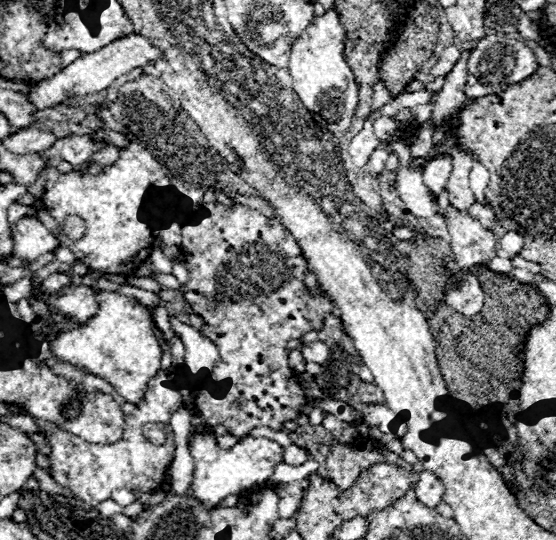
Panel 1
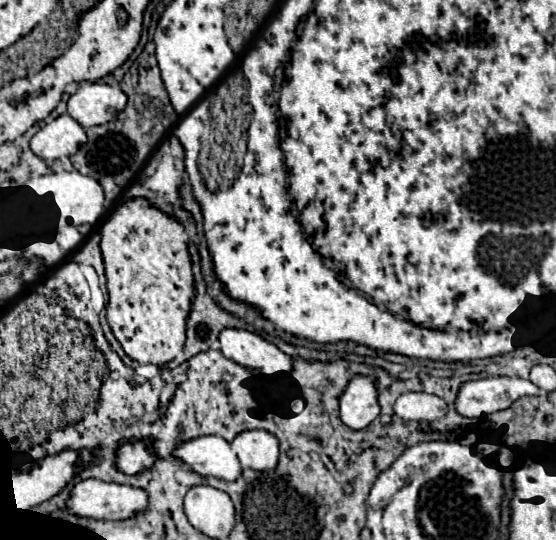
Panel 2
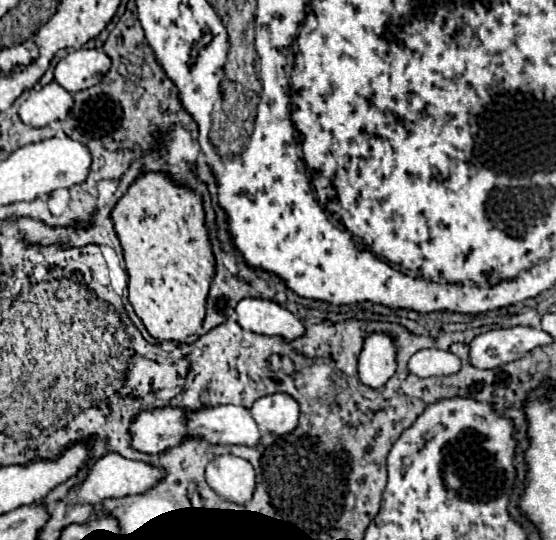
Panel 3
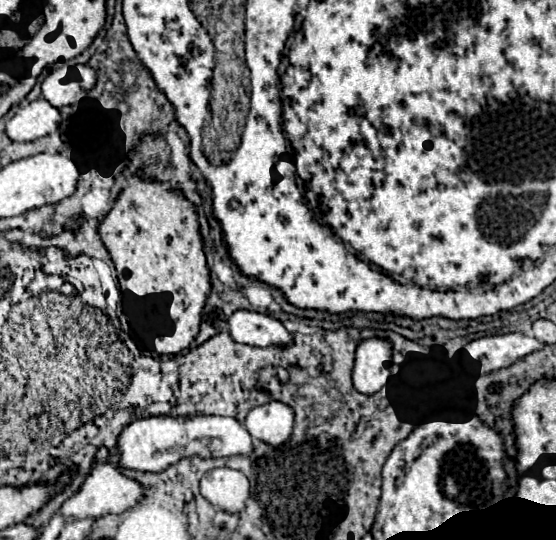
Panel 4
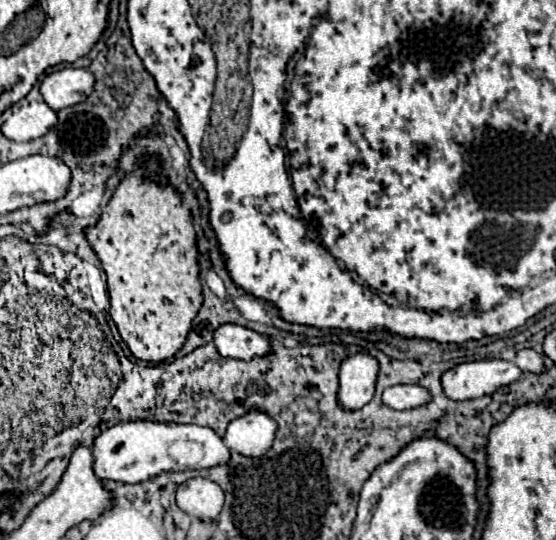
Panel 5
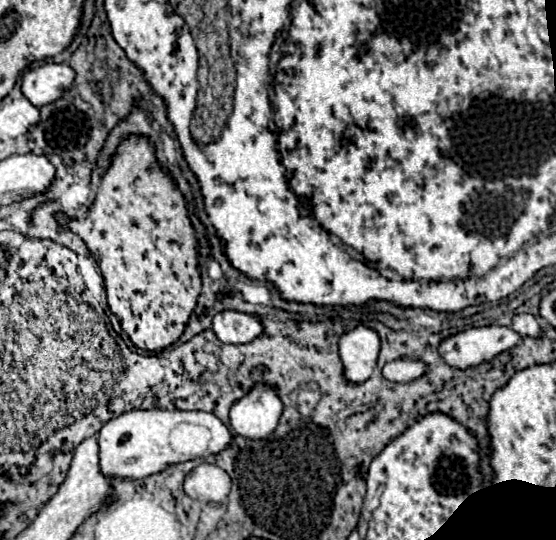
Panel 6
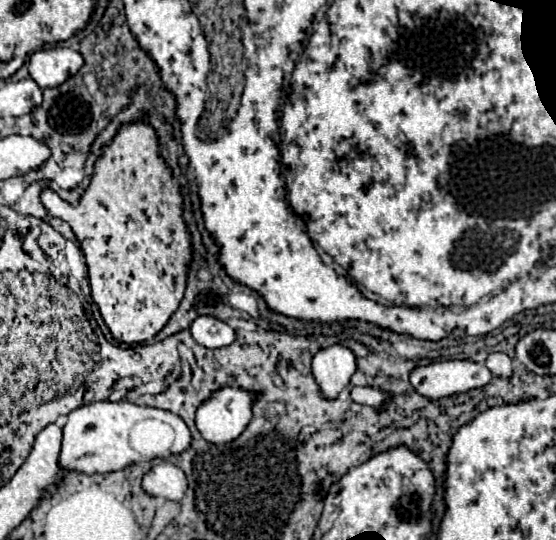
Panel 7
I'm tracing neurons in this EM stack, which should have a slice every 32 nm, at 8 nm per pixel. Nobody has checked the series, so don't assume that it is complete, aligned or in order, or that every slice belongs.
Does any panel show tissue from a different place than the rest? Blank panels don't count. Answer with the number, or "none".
1

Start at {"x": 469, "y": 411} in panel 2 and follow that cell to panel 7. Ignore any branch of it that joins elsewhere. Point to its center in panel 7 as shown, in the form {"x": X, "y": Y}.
{"x": 434, "y": 383}

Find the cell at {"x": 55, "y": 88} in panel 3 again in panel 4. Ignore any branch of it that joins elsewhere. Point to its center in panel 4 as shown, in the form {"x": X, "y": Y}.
{"x": 37, "y": 120}

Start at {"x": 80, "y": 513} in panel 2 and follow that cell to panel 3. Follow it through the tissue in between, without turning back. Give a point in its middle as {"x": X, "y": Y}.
{"x": 113, "y": 477}

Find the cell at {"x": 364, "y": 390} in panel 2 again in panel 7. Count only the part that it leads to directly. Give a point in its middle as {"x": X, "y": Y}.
{"x": 334, "y": 367}

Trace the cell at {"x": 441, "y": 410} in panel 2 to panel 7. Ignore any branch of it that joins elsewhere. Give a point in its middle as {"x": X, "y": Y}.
{"x": 374, "y": 398}

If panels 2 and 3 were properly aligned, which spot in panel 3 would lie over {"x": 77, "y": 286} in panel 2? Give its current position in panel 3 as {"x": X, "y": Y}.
{"x": 97, "y": 271}

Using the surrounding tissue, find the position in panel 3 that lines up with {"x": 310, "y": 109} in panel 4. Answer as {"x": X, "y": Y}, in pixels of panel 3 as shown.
{"x": 321, "y": 98}

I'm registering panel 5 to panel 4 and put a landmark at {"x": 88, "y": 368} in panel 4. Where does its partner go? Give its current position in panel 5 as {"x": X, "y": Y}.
{"x": 72, "y": 372}

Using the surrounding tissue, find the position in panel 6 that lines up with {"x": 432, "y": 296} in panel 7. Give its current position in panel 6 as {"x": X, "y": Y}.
{"x": 449, "y": 263}

